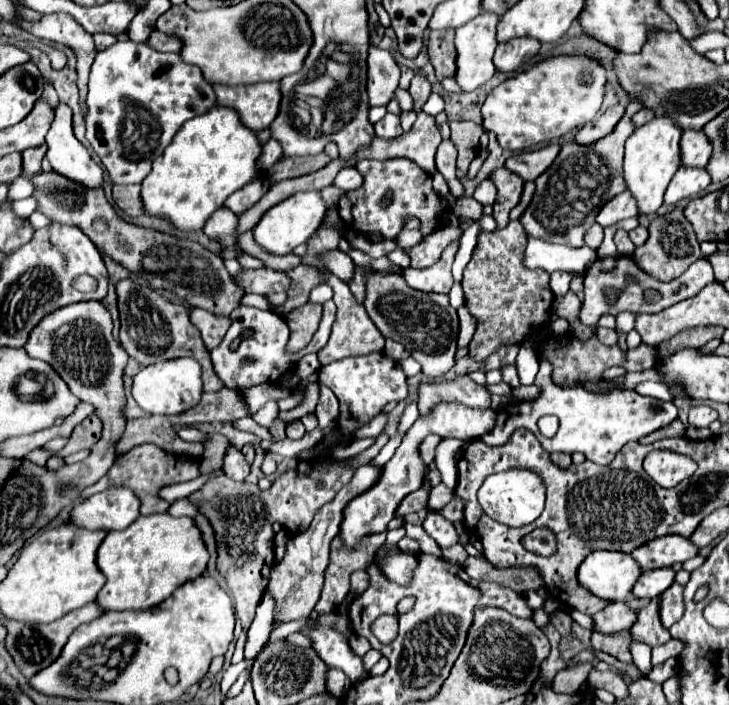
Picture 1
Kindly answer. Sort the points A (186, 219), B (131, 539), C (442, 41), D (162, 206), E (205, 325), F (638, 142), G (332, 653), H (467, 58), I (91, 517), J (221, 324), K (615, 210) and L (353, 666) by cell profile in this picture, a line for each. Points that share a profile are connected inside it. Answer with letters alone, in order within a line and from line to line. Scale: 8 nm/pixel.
A D
B
C
E J
F
G L
H
I
K

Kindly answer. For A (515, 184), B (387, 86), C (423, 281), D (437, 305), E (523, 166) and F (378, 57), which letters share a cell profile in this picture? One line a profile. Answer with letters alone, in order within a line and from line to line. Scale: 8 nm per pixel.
A
B F
C
D
E

